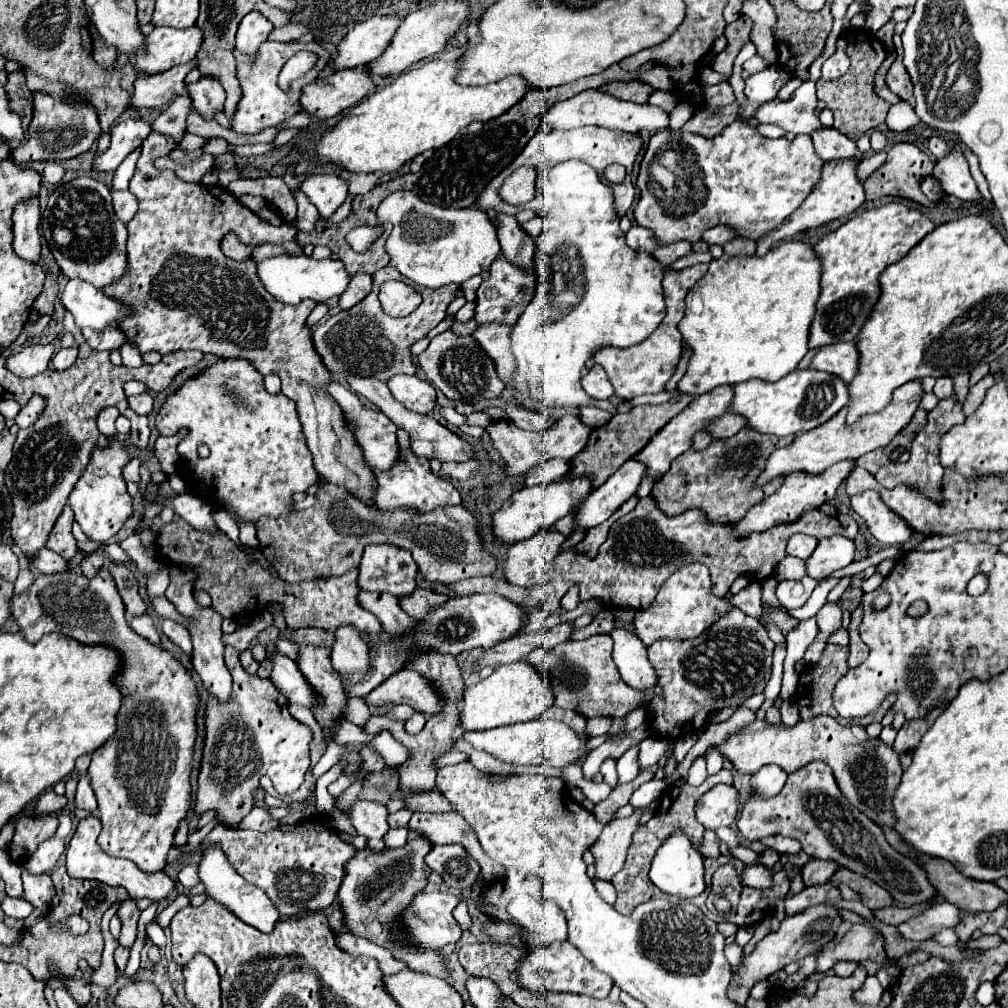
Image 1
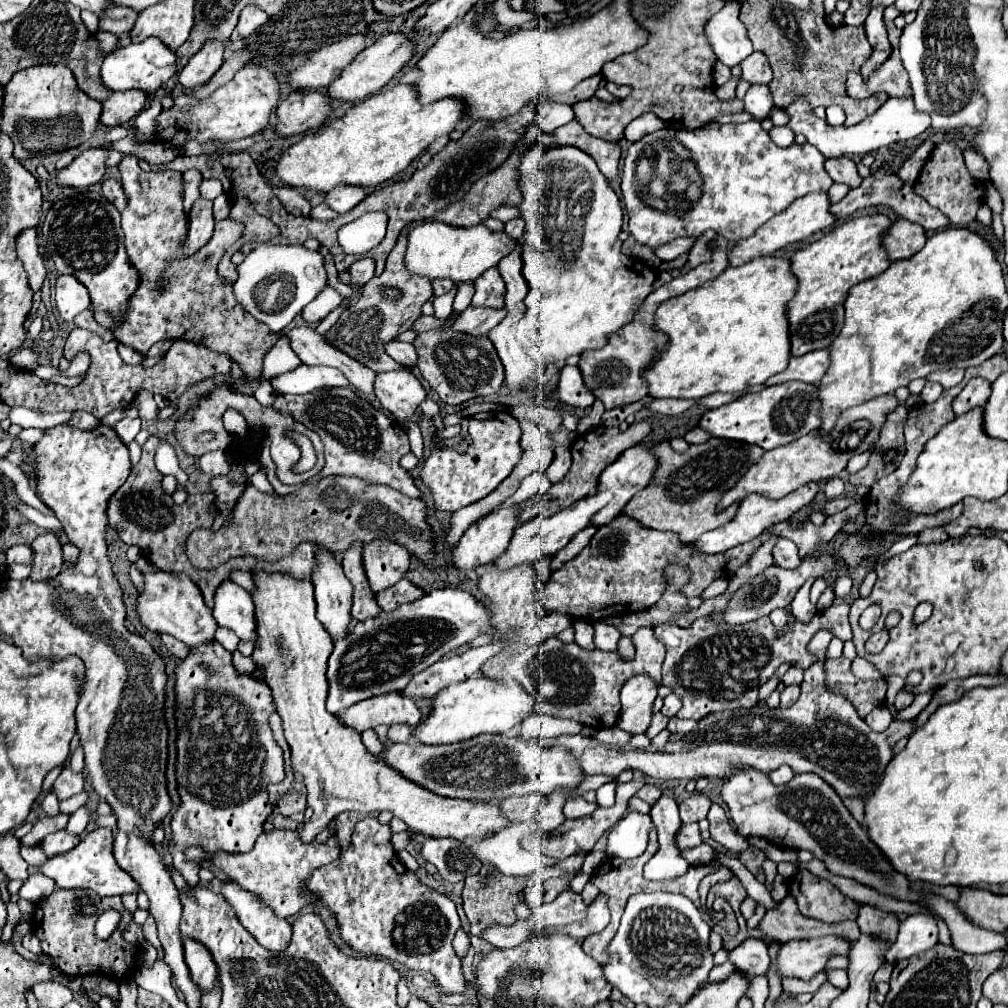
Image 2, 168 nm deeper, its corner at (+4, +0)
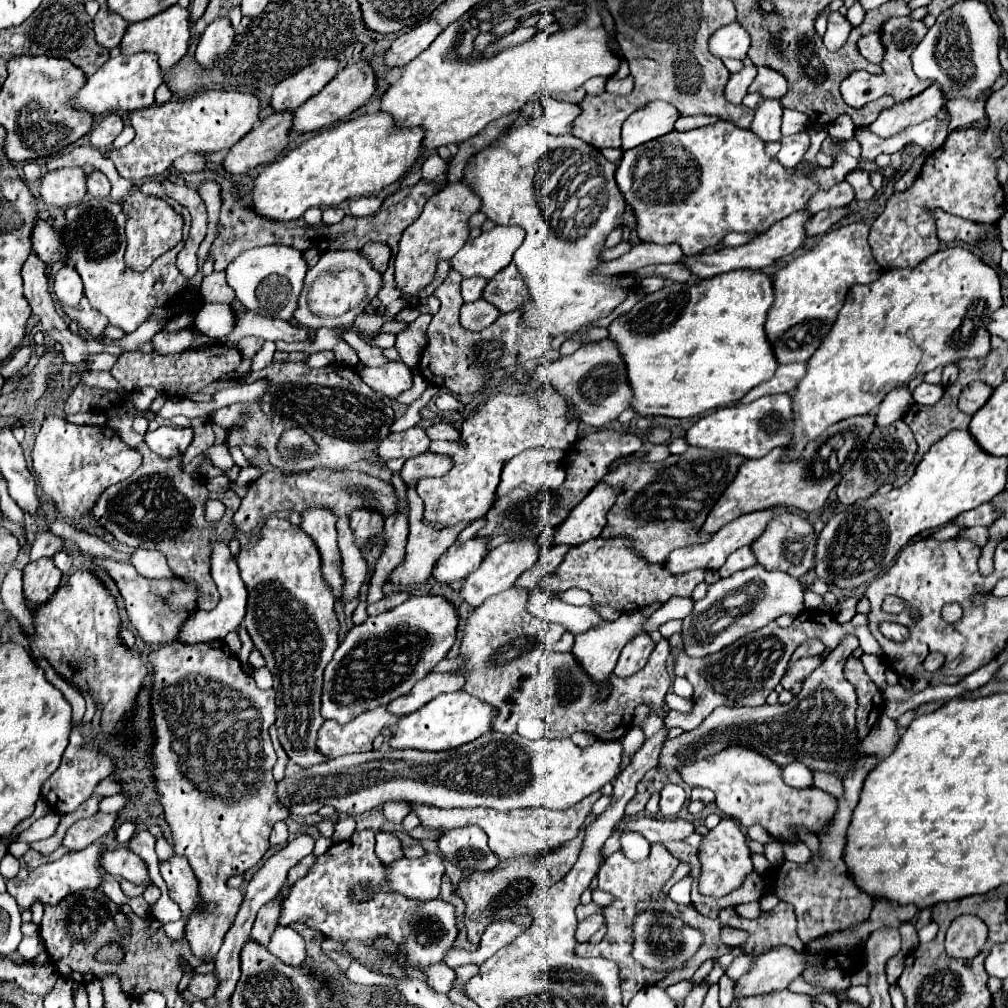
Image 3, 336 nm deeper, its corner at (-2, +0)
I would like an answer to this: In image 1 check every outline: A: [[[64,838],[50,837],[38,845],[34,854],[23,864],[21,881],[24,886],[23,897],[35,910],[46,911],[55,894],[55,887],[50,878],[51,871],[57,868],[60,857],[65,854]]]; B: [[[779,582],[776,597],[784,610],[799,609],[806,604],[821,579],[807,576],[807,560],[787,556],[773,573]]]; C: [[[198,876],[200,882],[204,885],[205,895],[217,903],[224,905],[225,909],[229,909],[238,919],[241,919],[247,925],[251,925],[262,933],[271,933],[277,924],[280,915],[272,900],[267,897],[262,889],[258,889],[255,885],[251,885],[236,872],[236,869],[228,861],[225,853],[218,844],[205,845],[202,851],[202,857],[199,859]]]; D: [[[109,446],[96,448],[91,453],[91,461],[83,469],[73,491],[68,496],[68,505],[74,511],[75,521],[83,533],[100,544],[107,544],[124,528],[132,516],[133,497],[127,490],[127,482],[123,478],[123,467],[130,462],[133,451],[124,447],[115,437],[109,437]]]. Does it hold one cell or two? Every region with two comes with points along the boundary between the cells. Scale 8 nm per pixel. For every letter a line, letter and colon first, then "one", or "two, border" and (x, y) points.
A: two, border (24, 870), (36, 875), (43, 872), (49, 874)
B: two, border (806, 576), (804, 575), (799, 579), (783, 578), (779, 582)
C: one
D: one

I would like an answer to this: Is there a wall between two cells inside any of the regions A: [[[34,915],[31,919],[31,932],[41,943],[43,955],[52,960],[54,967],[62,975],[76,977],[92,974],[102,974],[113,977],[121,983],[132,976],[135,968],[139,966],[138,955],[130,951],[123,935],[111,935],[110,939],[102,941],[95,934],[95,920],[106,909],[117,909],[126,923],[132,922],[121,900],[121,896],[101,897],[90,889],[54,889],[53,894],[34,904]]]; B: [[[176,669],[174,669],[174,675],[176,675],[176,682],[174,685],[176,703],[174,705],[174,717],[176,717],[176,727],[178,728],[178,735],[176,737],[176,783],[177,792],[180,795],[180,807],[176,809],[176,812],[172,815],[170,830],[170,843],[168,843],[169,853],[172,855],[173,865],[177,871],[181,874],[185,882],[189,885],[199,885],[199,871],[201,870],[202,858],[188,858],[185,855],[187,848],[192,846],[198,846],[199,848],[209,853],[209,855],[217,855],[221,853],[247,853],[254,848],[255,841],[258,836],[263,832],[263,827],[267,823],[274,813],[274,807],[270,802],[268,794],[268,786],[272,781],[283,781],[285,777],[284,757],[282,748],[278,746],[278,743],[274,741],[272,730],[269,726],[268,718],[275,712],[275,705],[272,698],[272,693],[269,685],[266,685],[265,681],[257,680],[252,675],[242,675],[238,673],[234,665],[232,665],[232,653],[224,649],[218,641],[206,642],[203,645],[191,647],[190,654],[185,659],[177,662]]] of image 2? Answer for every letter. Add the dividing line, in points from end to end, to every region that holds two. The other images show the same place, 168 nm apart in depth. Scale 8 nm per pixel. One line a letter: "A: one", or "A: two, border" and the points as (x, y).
A: one
B: one

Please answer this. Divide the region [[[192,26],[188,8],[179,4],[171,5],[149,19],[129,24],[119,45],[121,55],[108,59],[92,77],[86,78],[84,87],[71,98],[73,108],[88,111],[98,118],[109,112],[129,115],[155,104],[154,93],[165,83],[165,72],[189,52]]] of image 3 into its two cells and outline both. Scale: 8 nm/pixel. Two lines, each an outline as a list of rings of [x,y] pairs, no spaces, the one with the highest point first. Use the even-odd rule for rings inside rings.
[[[179,4],[171,5],[164,12],[160,12],[144,21],[137,21],[128,26],[122,41],[120,42],[121,54],[132,55],[139,52],[157,53],[159,64],[163,72],[168,72],[173,65],[179,63],[189,52],[190,29],[193,26],[188,8],[180,7]]]
[[[139,52],[132,55],[118,55],[106,61],[92,77],[87,77],[84,87],[71,98],[73,108],[93,113],[96,118],[109,112],[126,115],[137,109],[155,104],[155,91],[165,83],[165,72],[159,64],[157,53]]]

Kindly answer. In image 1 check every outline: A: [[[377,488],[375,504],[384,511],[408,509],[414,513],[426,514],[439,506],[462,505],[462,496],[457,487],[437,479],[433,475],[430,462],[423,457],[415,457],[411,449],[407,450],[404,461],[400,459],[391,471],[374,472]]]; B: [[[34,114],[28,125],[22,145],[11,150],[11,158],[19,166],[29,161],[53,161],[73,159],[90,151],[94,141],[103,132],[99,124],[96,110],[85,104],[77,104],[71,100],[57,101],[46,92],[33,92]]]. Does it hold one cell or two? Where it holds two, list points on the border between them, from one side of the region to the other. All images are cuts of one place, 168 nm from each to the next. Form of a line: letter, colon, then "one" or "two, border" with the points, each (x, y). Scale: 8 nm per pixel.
A: one
B: one

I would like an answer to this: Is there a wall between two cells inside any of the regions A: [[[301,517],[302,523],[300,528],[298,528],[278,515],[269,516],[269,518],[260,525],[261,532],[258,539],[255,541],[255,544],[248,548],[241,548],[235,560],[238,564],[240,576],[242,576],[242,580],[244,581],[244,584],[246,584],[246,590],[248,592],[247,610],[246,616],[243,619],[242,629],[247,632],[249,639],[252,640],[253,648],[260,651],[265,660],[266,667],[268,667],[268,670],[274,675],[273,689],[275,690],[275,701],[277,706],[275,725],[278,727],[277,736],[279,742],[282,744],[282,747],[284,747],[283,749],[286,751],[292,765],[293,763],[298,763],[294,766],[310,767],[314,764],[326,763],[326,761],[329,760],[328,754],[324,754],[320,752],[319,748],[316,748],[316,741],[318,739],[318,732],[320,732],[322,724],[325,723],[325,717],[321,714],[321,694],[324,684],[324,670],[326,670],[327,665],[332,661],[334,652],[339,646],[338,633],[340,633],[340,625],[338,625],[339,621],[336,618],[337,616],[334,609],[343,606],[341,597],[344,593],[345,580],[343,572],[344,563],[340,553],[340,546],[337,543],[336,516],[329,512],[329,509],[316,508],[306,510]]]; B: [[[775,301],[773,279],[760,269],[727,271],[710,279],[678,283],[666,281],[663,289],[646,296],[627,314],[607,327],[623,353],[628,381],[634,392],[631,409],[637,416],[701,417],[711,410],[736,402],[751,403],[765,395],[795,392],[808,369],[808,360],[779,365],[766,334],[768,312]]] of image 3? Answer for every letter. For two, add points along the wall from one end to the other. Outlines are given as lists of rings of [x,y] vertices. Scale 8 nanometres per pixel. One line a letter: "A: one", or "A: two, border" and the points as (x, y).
A: two, border (300, 527), (317, 548), (322, 582), (331, 593), (336, 606)
B: two, border (779, 365), (768, 380), (764, 380), (752, 388), (741, 401)

